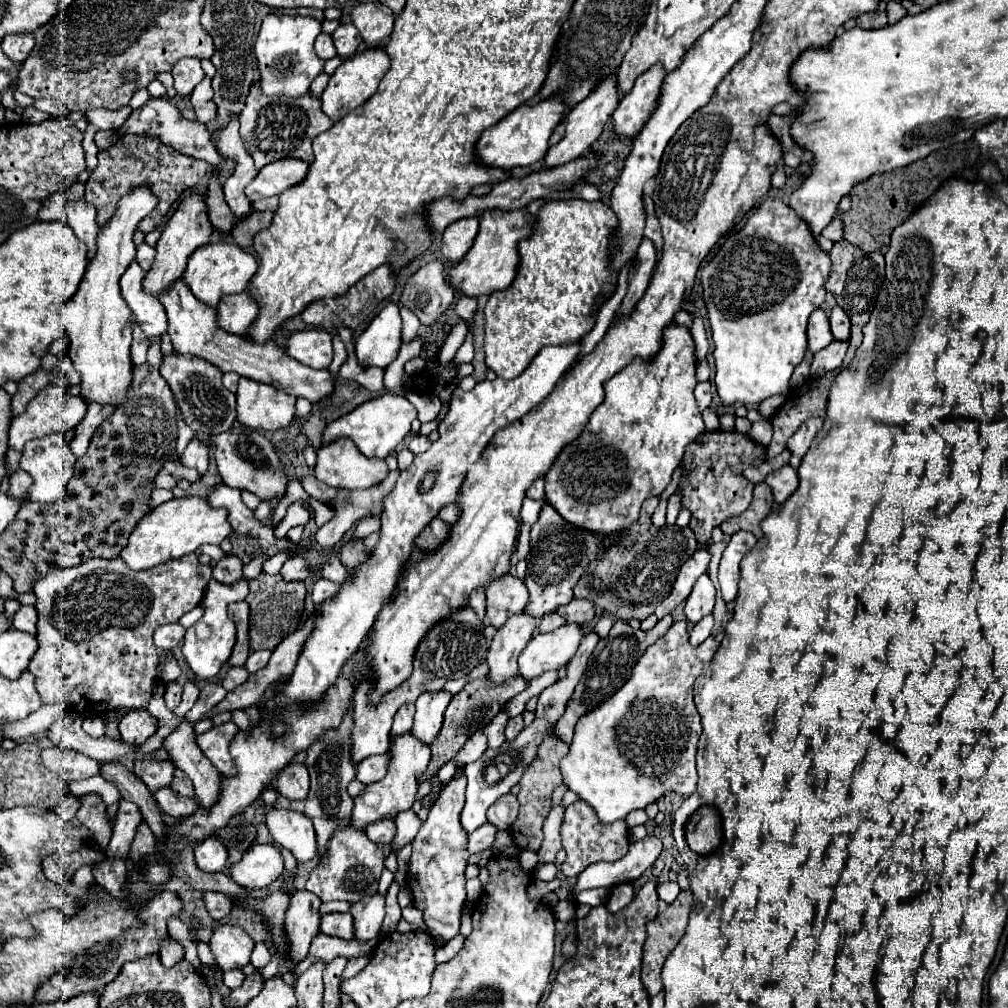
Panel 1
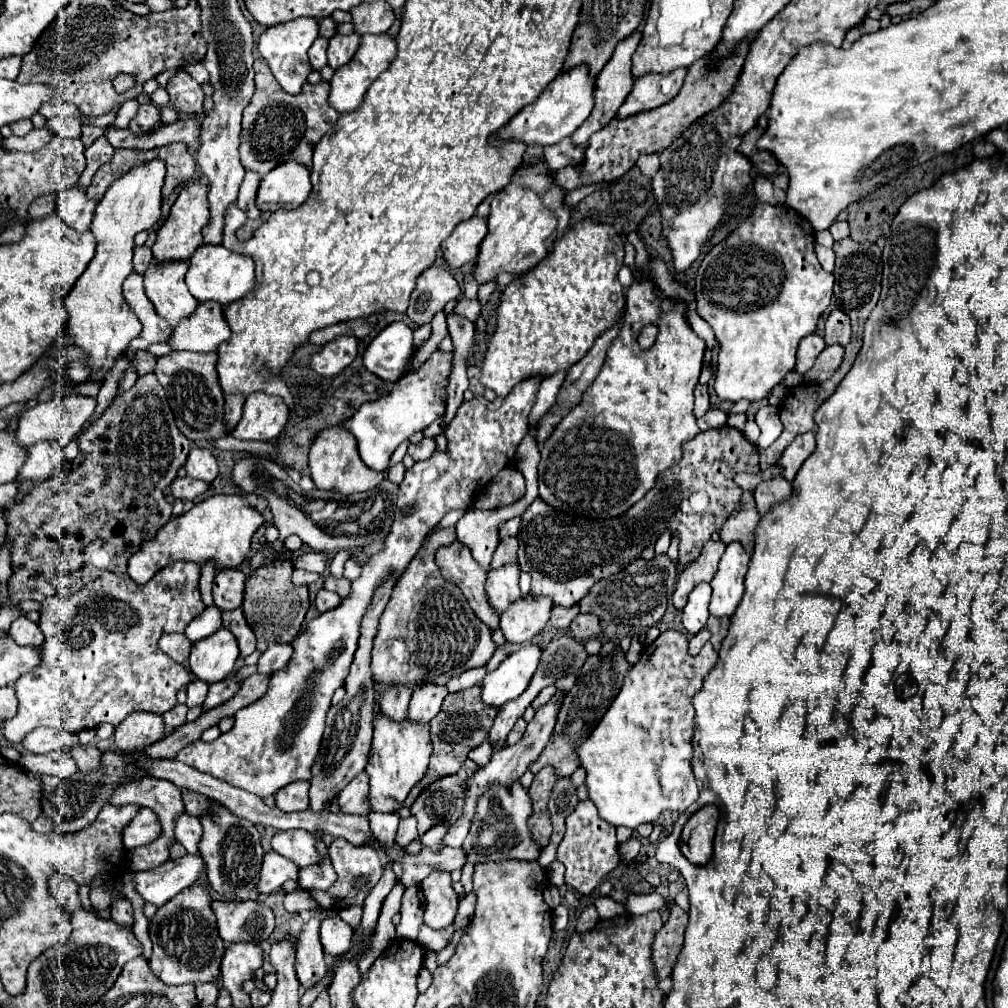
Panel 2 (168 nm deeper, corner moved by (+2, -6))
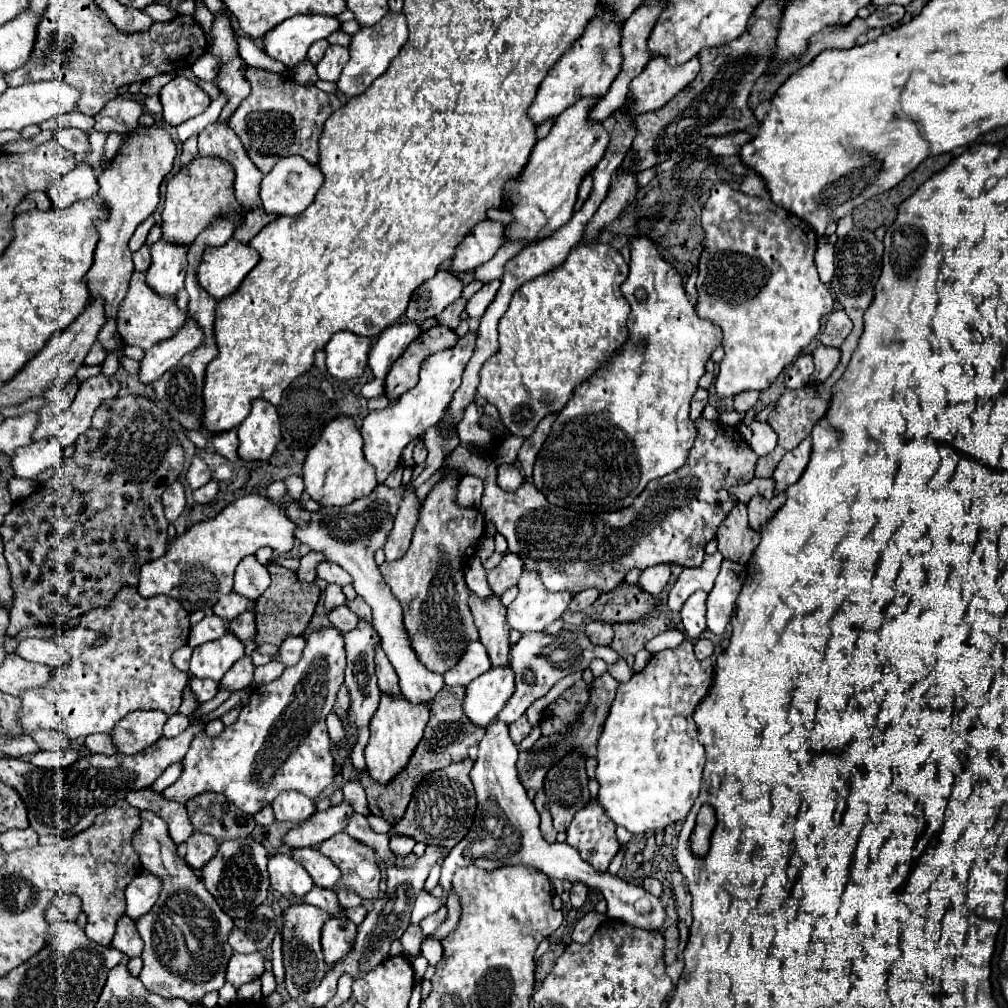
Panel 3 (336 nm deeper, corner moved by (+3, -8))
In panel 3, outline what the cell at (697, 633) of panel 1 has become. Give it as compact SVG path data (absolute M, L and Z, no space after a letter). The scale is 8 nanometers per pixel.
M698 638L696 644L694 644L694 652L696 652L698 660L710 658L714 654L714 644L710 640L706 640L706 638Z

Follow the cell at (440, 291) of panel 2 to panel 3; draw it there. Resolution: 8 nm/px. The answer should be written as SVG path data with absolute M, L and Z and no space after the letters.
M438 270L438 274L424 284L420 284L408 304L406 318L410 322L422 322L426 318L436 318L448 304L460 298L462 280L446 270Z

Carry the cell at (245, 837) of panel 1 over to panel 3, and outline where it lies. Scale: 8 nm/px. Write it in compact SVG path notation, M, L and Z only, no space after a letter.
M254 838L222 842L216 858L202 868L202 882L206 890L216 898L220 908L232 918L246 918L252 914L268 896L270 874L268 874L268 852Z

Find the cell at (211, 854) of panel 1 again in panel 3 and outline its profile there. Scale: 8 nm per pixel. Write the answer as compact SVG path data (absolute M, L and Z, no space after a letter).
M140 872L126 888L124 916L136 922L156 904L158 894L160 894L160 880L148 872Z

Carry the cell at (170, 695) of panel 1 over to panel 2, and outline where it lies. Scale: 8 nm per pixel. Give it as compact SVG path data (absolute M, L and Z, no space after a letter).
M177 704L175 708L171 708L169 712L163 714L163 720L165 720L165 726L171 728L171 726L181 726L183 720L185 720L185 714L187 714L187 706L185 704Z

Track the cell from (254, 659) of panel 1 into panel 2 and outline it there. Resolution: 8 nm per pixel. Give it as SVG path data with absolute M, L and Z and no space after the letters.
M271 644L259 658L257 670L261 674L273 674L279 668L283 668L293 654L293 646L291 644Z

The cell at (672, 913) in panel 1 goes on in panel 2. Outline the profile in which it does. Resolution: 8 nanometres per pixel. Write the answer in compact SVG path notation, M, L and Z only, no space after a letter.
M677 904L671 908L667 922L663 928L655 934L653 940L653 964L655 964L655 974L657 982L665 980L671 974L673 962L677 960L677 954L683 946L683 934L687 926L687 912L681 910Z

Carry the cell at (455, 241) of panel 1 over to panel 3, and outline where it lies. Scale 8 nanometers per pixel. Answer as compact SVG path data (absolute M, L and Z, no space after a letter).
M484 220L480 222L470 236L456 248L456 256L452 258L454 272L474 272L478 266L488 262L500 246L506 242L506 226L500 222Z

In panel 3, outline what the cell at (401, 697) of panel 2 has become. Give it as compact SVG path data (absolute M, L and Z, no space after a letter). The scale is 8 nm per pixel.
M380 642L376 644L376 676L378 676L378 686L382 692L388 692L388 694L400 694L400 686L398 686L398 674L396 670L392 668L392 664L388 662Z

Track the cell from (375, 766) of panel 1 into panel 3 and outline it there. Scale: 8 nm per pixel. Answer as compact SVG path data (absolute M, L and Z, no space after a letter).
M342 802L338 806L332 806L324 812L316 812L312 818L304 820L296 828L288 830L282 838L284 846L288 848L308 848L316 846L336 832L342 832L346 828L348 818L352 816L352 806L348 802Z

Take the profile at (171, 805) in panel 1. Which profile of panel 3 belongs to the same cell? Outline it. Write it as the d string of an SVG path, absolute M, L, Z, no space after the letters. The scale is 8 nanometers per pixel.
M194 834L188 842L188 854L186 854L186 862L194 868L200 870L204 864L208 864L216 852L218 852L218 842L208 836L208 834Z

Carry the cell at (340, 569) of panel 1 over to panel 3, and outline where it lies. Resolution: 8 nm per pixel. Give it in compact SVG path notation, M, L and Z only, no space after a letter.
M358 596L356 600L352 600L352 602L348 602L348 608L358 616L358 618L364 618L364 620L368 620L368 624L372 624L372 610L370 610L370 606Z

